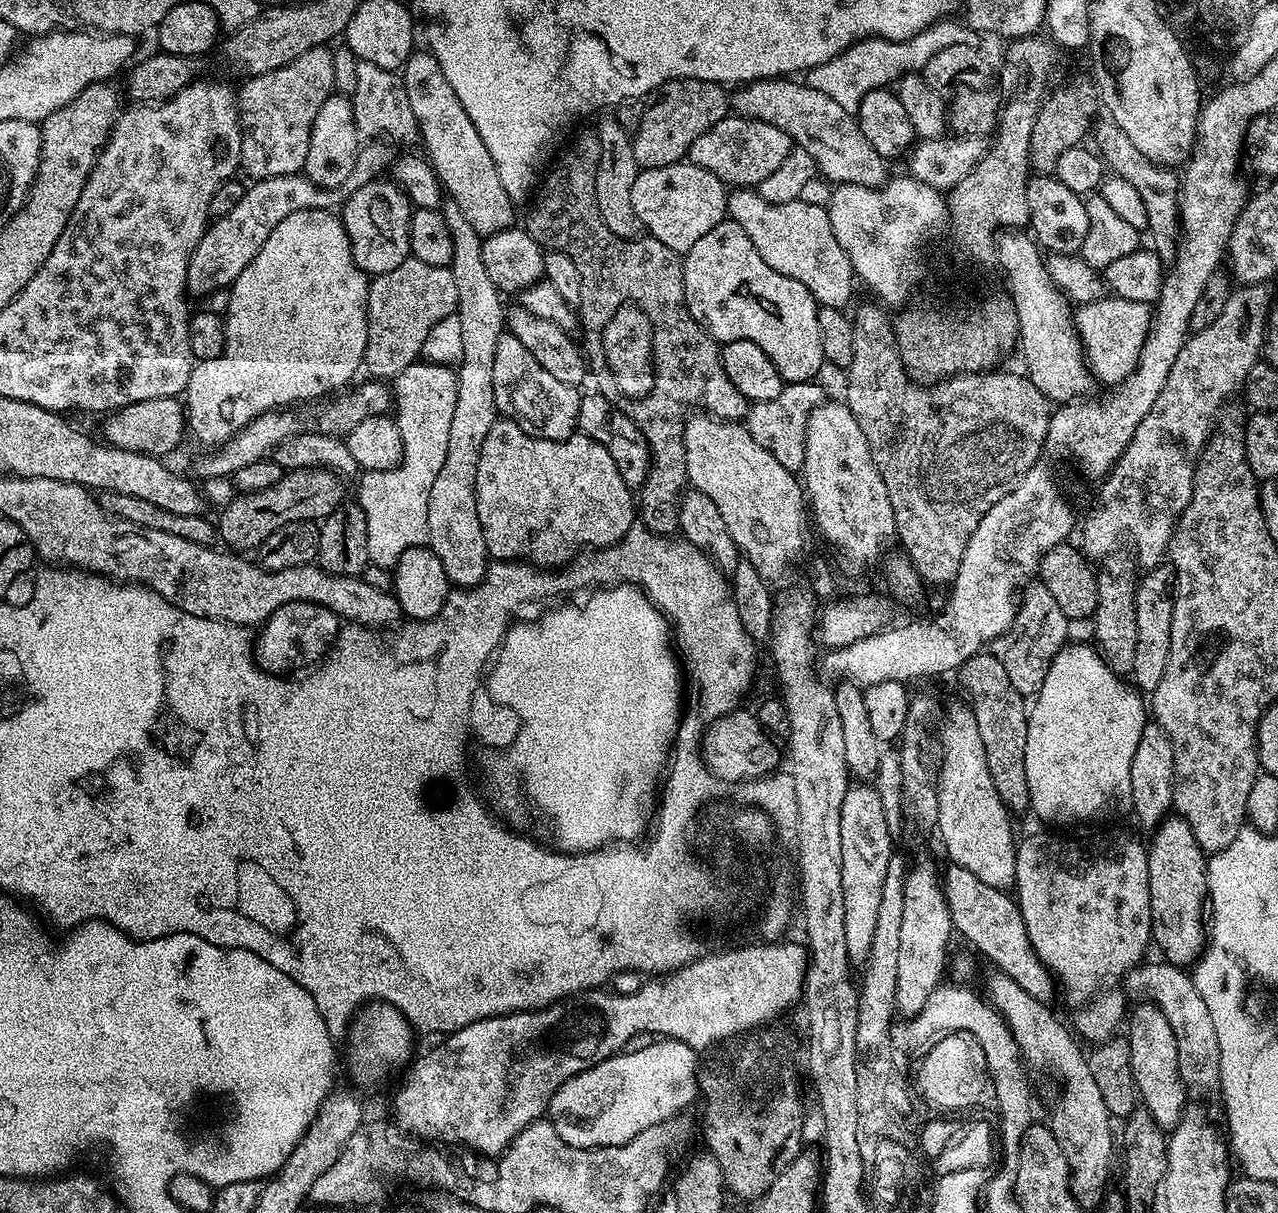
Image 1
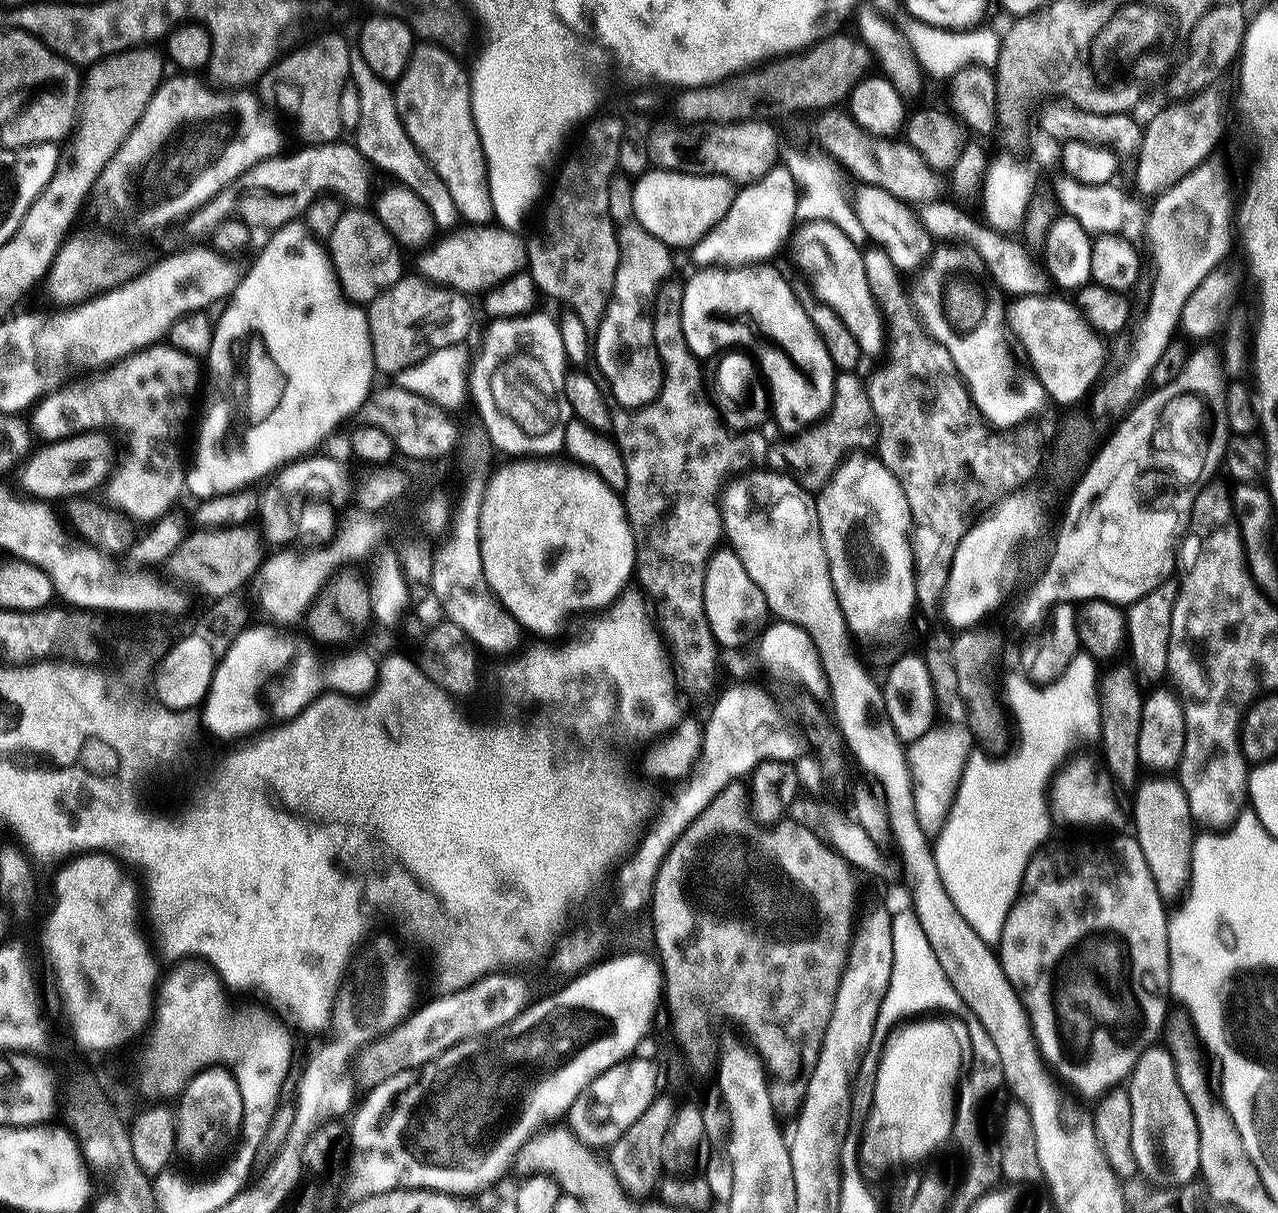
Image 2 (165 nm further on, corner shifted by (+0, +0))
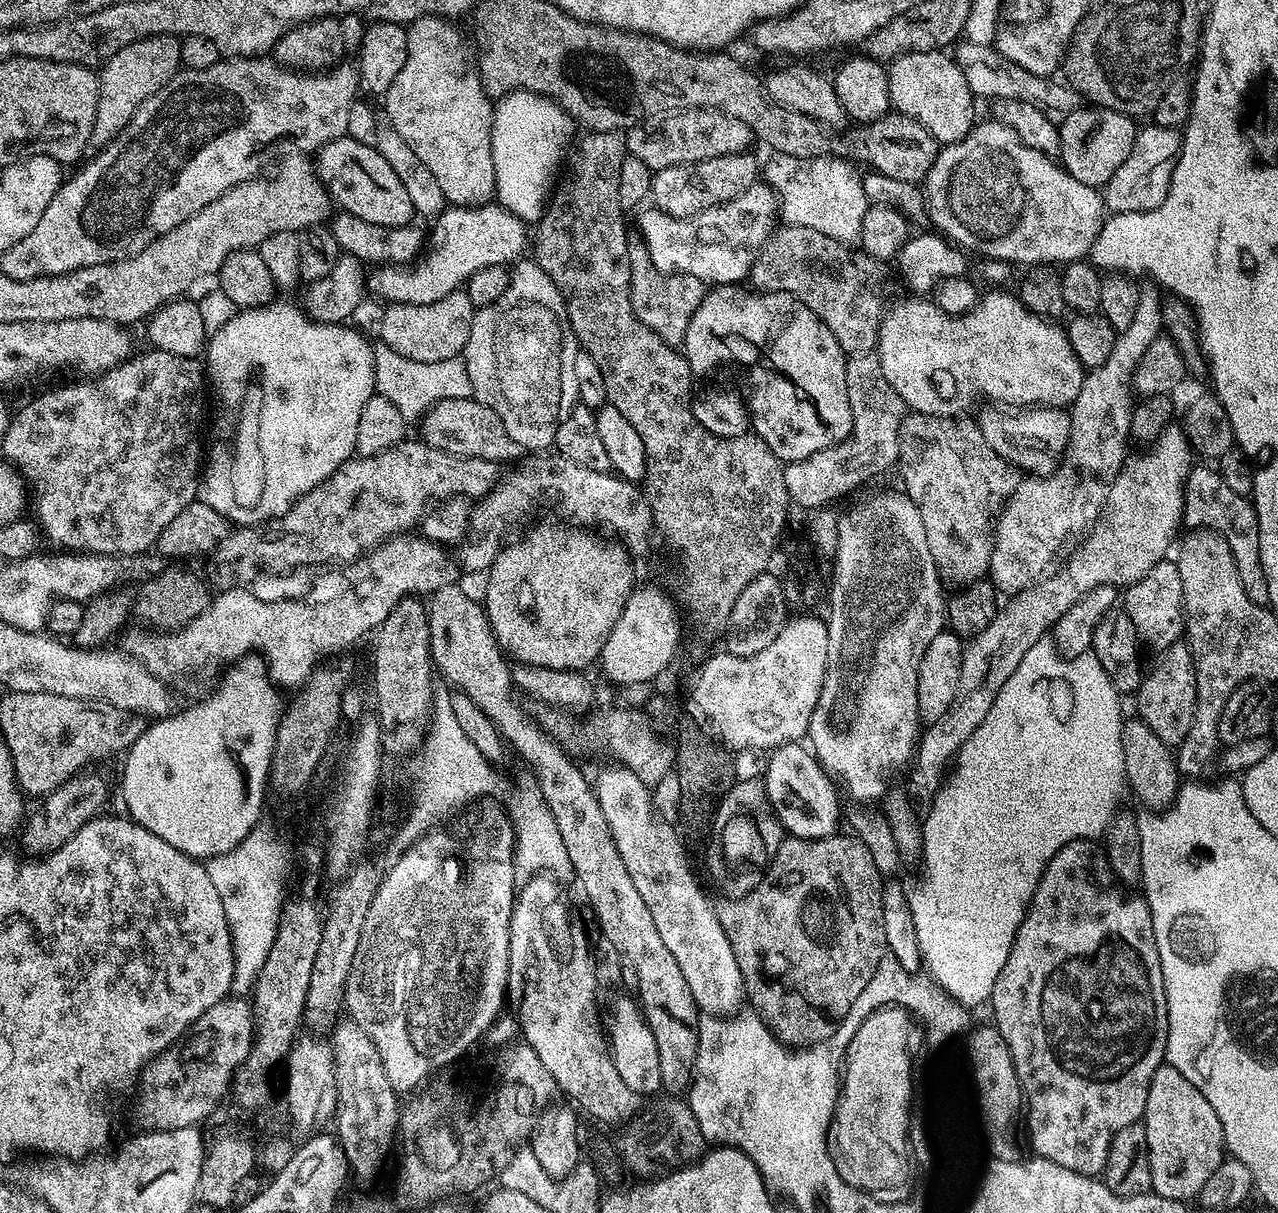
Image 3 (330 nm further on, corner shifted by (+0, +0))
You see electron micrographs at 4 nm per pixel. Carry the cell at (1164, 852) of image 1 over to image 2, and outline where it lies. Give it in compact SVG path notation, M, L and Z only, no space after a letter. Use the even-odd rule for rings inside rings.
M1152 778L1141 779L1135 785L1136 797L1132 800L1132 820L1136 823L1134 835L1138 846L1142 846L1142 858L1150 866L1150 878L1158 886L1158 894L1165 902L1176 902L1188 891L1192 882L1192 842L1194 821L1186 794L1179 779Z

